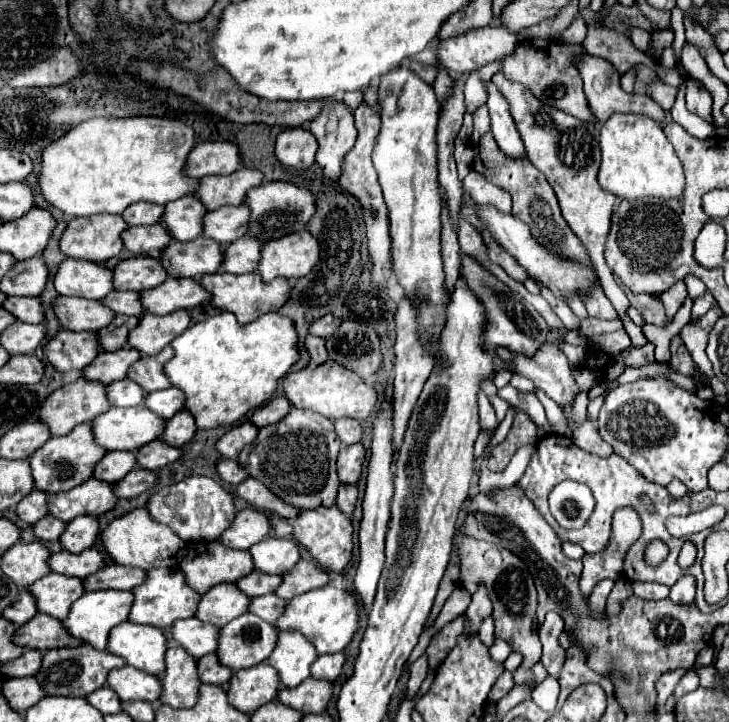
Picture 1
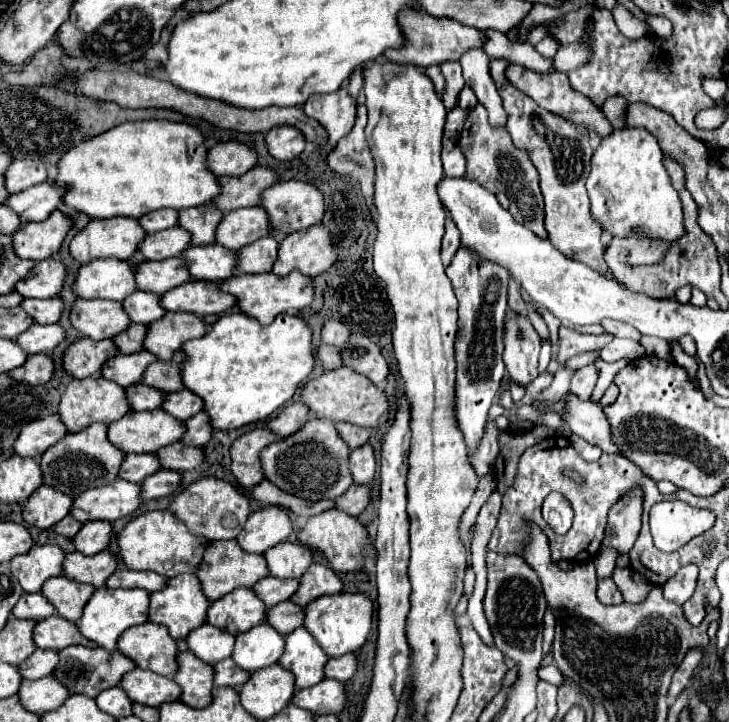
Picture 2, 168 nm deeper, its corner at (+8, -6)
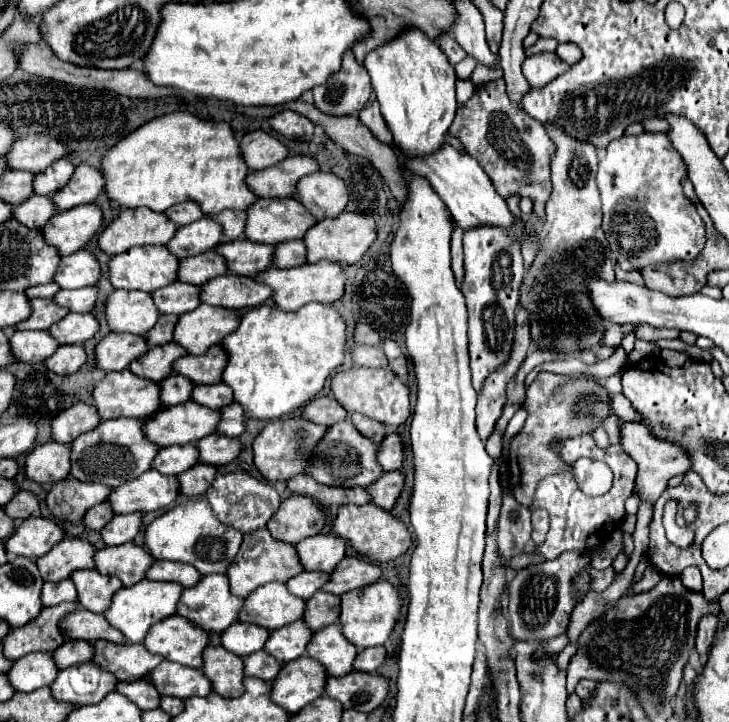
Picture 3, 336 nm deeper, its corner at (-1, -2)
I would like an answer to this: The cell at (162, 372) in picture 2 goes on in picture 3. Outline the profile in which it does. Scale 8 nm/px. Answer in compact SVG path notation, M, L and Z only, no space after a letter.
M222 346L210 348L210 352L202 356L186 354L174 362L174 372L190 376L194 384L218 384L222 380L222 372L226 368L228 354Z

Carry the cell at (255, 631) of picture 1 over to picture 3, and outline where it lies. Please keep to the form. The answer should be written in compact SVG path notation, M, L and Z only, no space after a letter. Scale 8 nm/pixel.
M298 620L294 624L288 624L286 628L272 630L264 650L286 664L290 660L300 658L306 652L306 646L312 640L312 636L314 632L306 626L306 622Z

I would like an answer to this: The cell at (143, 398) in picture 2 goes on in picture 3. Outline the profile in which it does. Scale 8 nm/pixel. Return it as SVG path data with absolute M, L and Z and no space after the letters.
M172 374L162 384L162 404L164 406L174 406L190 400L190 394L194 390L194 382L182 374Z

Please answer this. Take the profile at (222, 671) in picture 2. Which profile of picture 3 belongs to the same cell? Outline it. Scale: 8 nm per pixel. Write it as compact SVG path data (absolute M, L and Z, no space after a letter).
M254 652L246 656L246 676L256 676L262 680L274 680L282 670L282 662L278 662L268 652Z

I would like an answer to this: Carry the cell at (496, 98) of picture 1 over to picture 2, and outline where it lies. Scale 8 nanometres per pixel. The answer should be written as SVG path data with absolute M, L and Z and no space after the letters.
M465 52L459 64L463 66L463 78L467 86L475 92L479 104L483 104L485 110L489 112L491 128L505 128L507 112L501 104L501 96L497 94L493 78L489 76L487 54L485 52Z

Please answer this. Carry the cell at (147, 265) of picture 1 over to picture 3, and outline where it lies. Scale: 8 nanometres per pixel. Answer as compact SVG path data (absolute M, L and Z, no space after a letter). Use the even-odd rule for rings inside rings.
M210 250L210 252L204 252L200 256L180 260L178 278L182 282L190 282L190 284L206 284L208 280L222 276L226 272L228 272L226 258L220 256L218 252ZM190 270L194 270L194 272L190 272Z

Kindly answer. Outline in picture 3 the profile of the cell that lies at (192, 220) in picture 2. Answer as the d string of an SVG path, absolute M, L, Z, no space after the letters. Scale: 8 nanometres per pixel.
M226 210L220 212L218 216L210 216L218 224L224 226L224 240L236 240L244 236L244 226L246 226L246 212L238 210Z

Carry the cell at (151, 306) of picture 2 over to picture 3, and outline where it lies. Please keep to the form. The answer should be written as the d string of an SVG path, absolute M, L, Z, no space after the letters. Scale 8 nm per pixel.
M174 282L158 292L152 292L154 304L162 314L186 314L192 312L202 304L200 300L202 286L186 284L186 282Z

